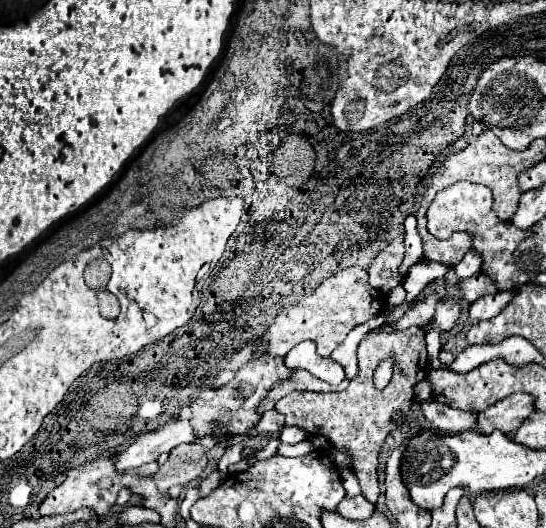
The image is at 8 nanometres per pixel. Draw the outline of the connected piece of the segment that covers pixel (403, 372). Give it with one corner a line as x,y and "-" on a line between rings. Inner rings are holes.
410,327
406,331
396,331
396,333
368,333
360,343
358,361
360,361
360,373
354,381
350,381
346,391
342,393
294,391
276,403
276,411
286,415
286,425
296,425
308,431
310,435
324,435
332,443
332,447
346,451
350,455
352,471
362,487
362,495
372,505
376,505
380,495
378,477
376,477
378,453
386,435
396,427
396,423
390,421
392,413
402,411
402,417
398,417
396,421
404,419
404,415
410,411
410,405
414,401
414,385
426,379
430,371
426,345
424,345
424,331
-
386,353
394,353
398,361
394,361
394,377
390,385
378,391
374,389
374,381
370,381
370,377
374,375
378,361
382,361

